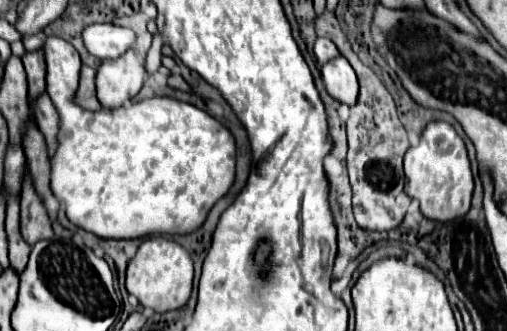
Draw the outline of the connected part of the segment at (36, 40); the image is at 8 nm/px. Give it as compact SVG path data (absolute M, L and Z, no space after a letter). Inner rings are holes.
M39 33L37 35L23 36L22 42L26 51L35 51L43 46L45 38L44 33Z

